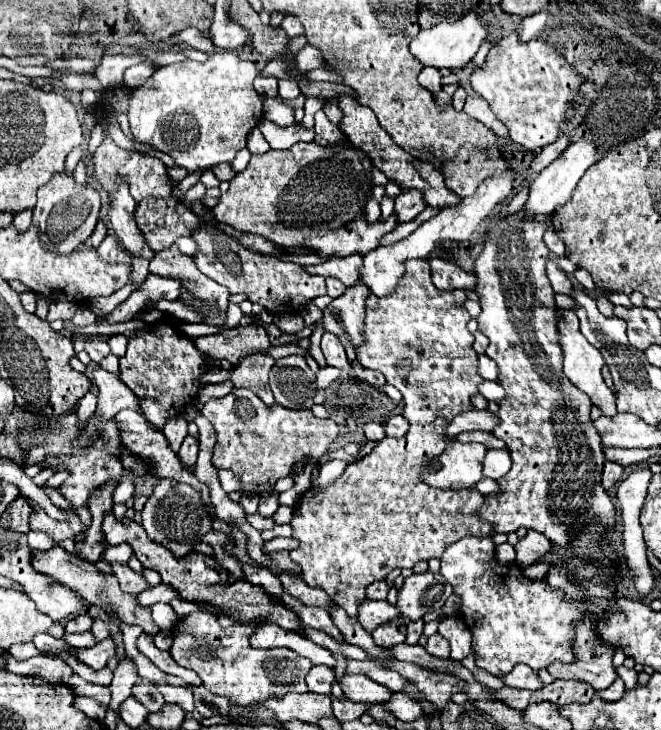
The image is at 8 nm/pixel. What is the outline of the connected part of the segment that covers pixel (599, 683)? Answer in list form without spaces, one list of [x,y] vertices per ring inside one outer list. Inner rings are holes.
[[[589,618],[577,622],[575,632],[577,632],[573,646],[575,662],[573,664],[555,662],[549,666],[549,674],[555,678],[587,682],[595,690],[609,688],[615,680],[615,668],[611,664],[615,650],[611,646],[603,646]]]

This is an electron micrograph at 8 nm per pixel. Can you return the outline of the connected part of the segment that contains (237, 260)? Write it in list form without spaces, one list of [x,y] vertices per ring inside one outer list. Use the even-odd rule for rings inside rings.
[[[207,206],[205,210],[207,216],[199,216],[199,230],[195,230],[193,234],[193,240],[197,242],[197,252],[193,254],[193,262],[203,274],[227,286],[231,294],[247,294],[251,302],[259,302],[271,314],[295,312],[303,304],[325,294],[325,278],[307,274],[299,264],[291,264],[273,256],[259,254],[257,250],[239,244],[235,238],[233,242],[215,242],[213,238],[223,234],[223,230],[219,222],[213,220],[213,212]]]

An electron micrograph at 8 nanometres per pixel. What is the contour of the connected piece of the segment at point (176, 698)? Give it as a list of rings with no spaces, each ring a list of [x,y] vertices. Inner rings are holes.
[[[153,682],[157,686],[157,690],[163,694],[165,702],[171,702],[171,704],[179,704],[185,712],[191,712],[195,706],[193,706],[193,692],[185,686],[171,686],[167,682]]]

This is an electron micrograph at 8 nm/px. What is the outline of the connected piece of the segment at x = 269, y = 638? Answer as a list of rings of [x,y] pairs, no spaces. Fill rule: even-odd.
[[[269,622],[255,626],[255,632],[251,634],[251,646],[259,646],[259,648],[285,646],[285,648],[297,652],[299,656],[309,658],[313,664],[325,664],[325,666],[331,666],[331,668],[337,664],[329,650],[325,650],[319,644],[299,636],[297,632],[283,630],[281,626],[275,626],[275,624],[269,624]]]

